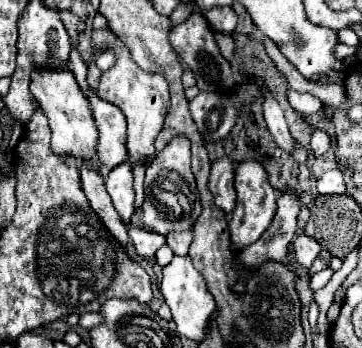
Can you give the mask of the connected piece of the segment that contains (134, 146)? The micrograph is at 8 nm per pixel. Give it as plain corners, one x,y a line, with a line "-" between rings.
121,37
115,39
115,49
113,49
117,61
115,65
101,73
99,79
99,89
97,95
113,105
117,105
123,115
127,117
127,151
129,151
129,163
137,163
139,159
151,161
155,157
155,147
153,141
157,133
163,127
167,109
169,109
169,89
167,81
163,81
163,75
151,75
145,73
131,57
131,51
123,43

